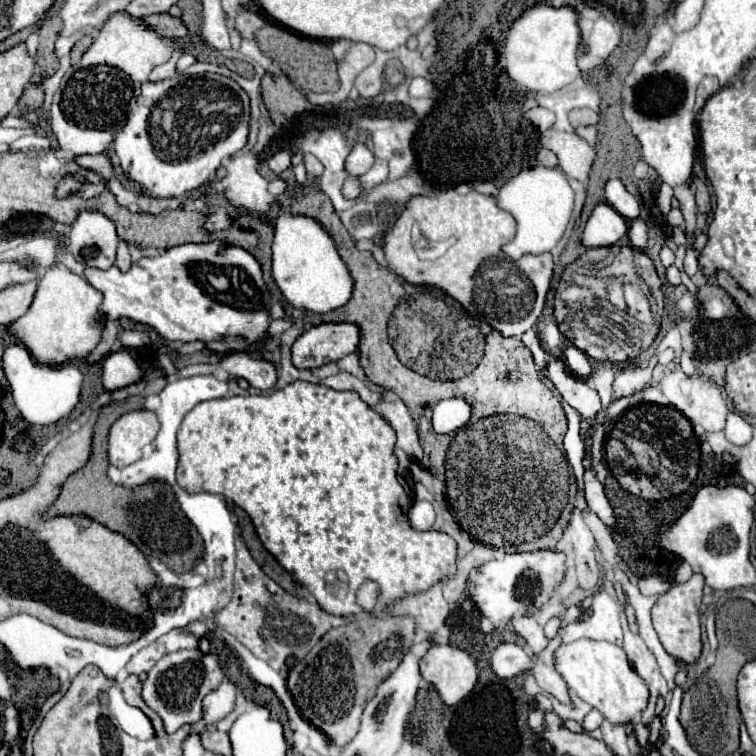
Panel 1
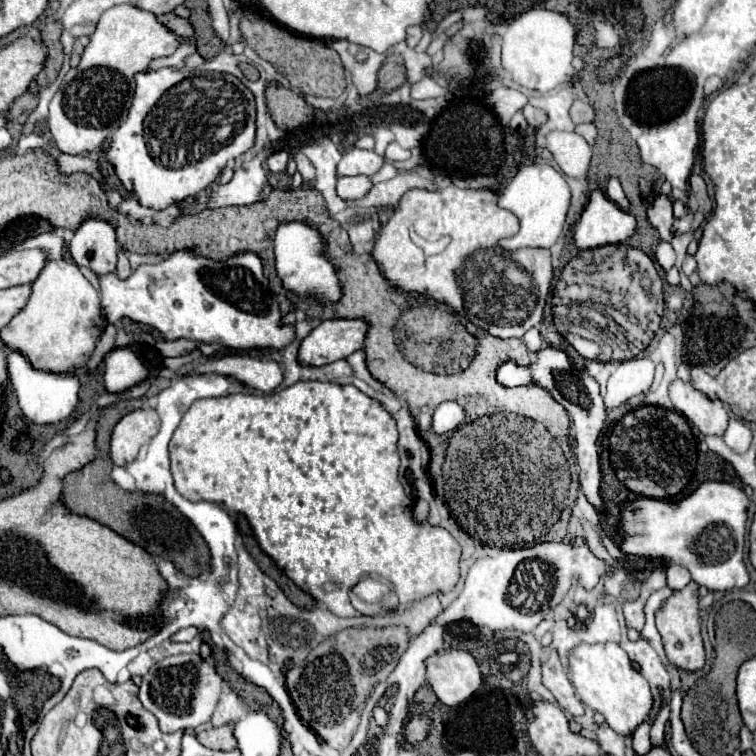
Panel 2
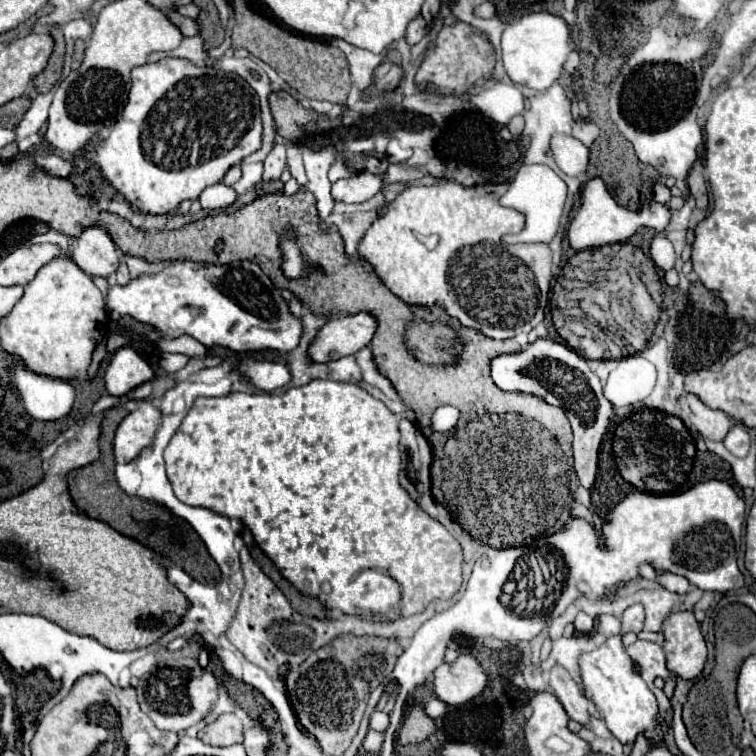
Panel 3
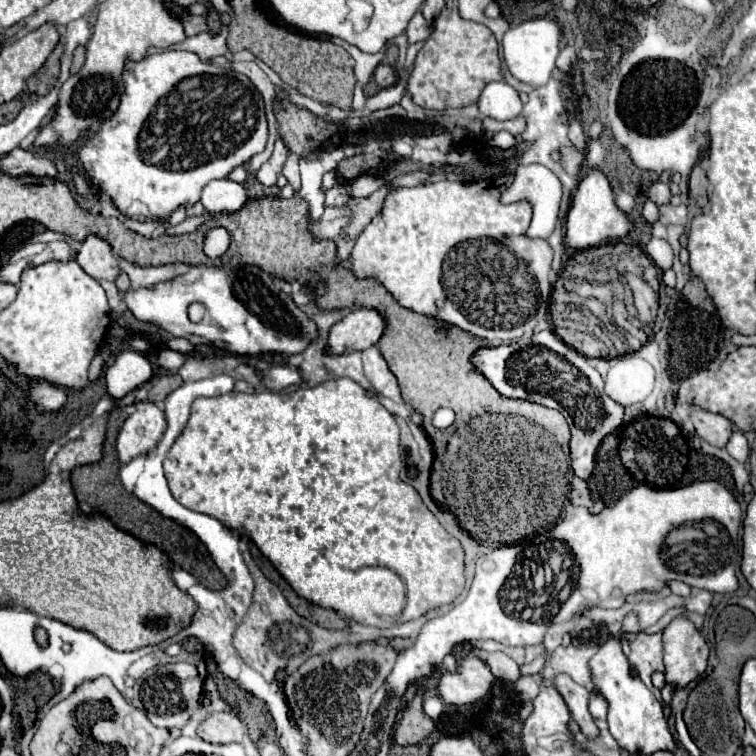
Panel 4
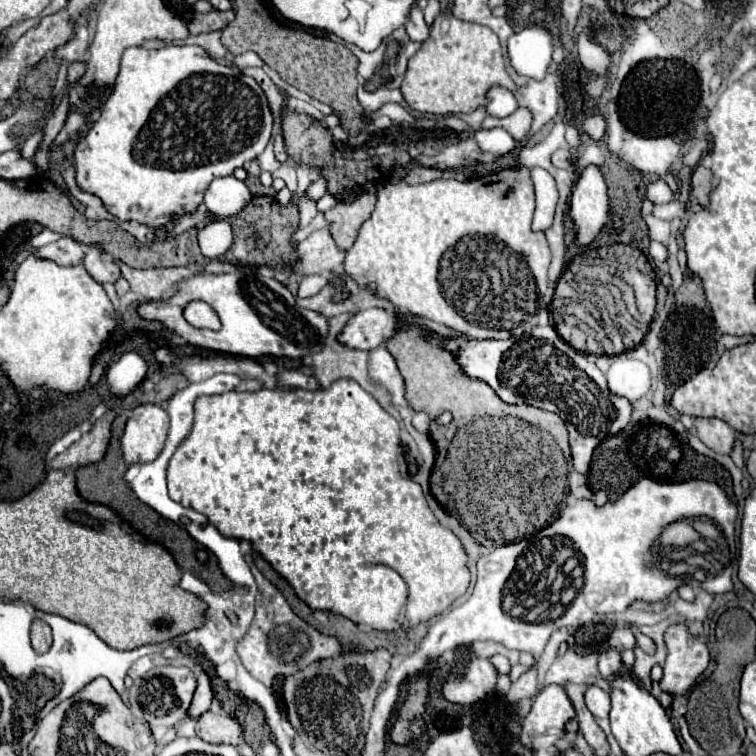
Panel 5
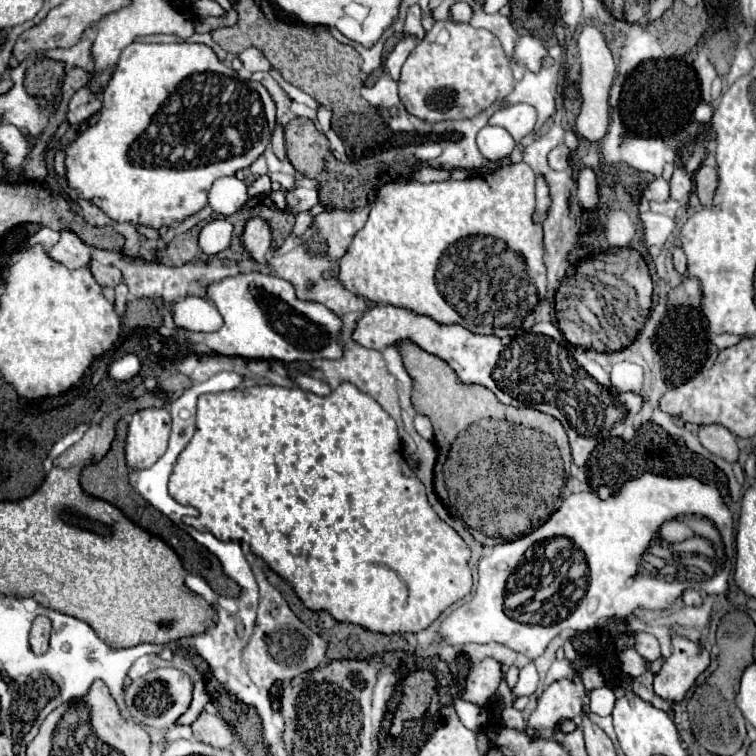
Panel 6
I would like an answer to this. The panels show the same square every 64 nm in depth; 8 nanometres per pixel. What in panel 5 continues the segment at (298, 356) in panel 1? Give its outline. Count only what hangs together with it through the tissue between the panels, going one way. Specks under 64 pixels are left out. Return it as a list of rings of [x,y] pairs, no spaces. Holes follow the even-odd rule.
[[[370,308],[370,310],[356,312],[336,338],[340,344],[348,348],[374,350],[382,342],[392,338],[396,334],[396,328],[400,326],[402,322],[398,320],[394,310]]]

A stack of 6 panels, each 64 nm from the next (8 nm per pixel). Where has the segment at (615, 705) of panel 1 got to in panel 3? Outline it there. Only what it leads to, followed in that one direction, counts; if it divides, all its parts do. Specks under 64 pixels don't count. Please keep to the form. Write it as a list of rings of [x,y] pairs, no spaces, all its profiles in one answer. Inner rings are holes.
[[[614,636],[608,638],[602,646],[598,646],[592,652],[582,652],[578,658],[580,678],[582,678],[582,692],[588,700],[594,702],[596,710],[604,716],[608,730],[622,742],[622,744],[634,744],[636,734],[644,732],[652,744],[660,742],[662,734],[656,724],[658,714],[658,702],[642,676],[634,670],[634,662],[626,654],[622,646],[622,638]]]

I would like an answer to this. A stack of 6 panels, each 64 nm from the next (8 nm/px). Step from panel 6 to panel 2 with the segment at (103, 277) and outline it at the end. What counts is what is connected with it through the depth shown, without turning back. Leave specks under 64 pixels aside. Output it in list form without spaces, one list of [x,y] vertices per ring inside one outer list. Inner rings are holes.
[[[86,218],[78,230],[74,230],[68,250],[78,266],[86,266],[96,274],[110,274],[116,270],[116,254],[120,244],[110,222]]]

